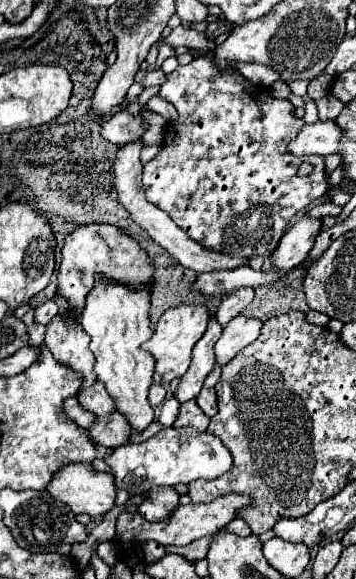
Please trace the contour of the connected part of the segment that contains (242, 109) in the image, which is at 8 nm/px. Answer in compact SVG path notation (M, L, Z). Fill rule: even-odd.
M197 57L193 59L189 65L179 65L173 73L167 75L167 81L163 83L159 95L163 99L169 99L179 117L167 127L167 135L165 135L165 141L163 141L163 147L161 151L157 153L157 157L149 163L145 163L143 167L143 187L145 187L145 195L147 195L147 201L157 205L159 209L163 209L181 229L185 229L185 233L199 241L199 245L207 245L207 249L215 249L217 253L223 253L223 255L231 255L231 257L243 257L245 261L255 257L255 255L261 255L261 257L269 257L273 253L273 249L277 247L279 239L283 237L285 233L285 227L289 223L289 219L301 211L303 207L307 207L309 203L313 203L315 199L319 199L325 191L327 191L327 181L325 181L325 157L295 157L293 153L287 153L287 145L299 135L299 131L305 127L305 121L299 119L295 115L295 107L291 101L285 101L285 99L277 99L271 95L271 87L265 87L265 85L253 85L251 81L247 81L237 69L217 69L209 59L205 57ZM303 161L309 161L315 165L315 171L307 177L297 177L297 167L303 163Z

